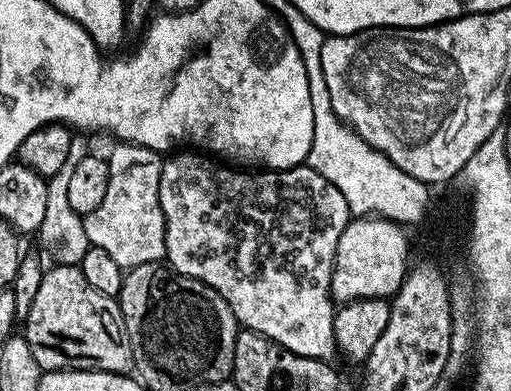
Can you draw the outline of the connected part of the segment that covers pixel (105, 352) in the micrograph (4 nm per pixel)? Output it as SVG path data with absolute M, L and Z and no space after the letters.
M54 265L43 274L24 327L28 345L32 345L32 353L43 372L107 371L125 375L134 366L117 298L92 289L92 285L84 281L81 266Z

